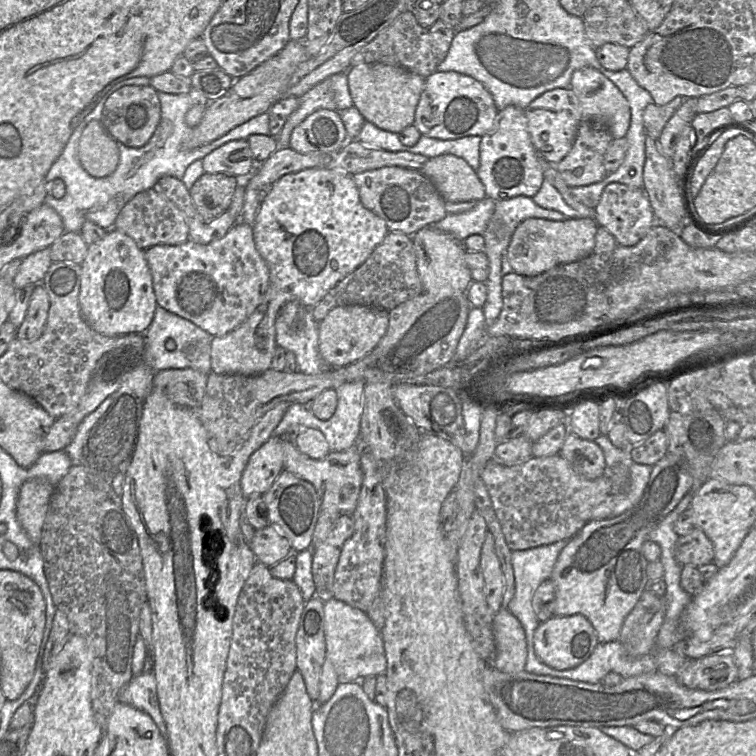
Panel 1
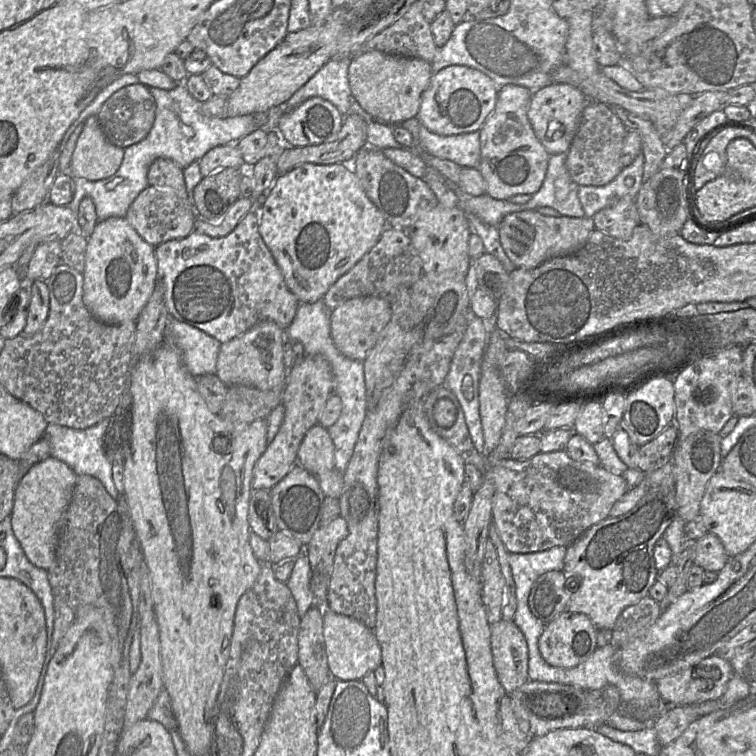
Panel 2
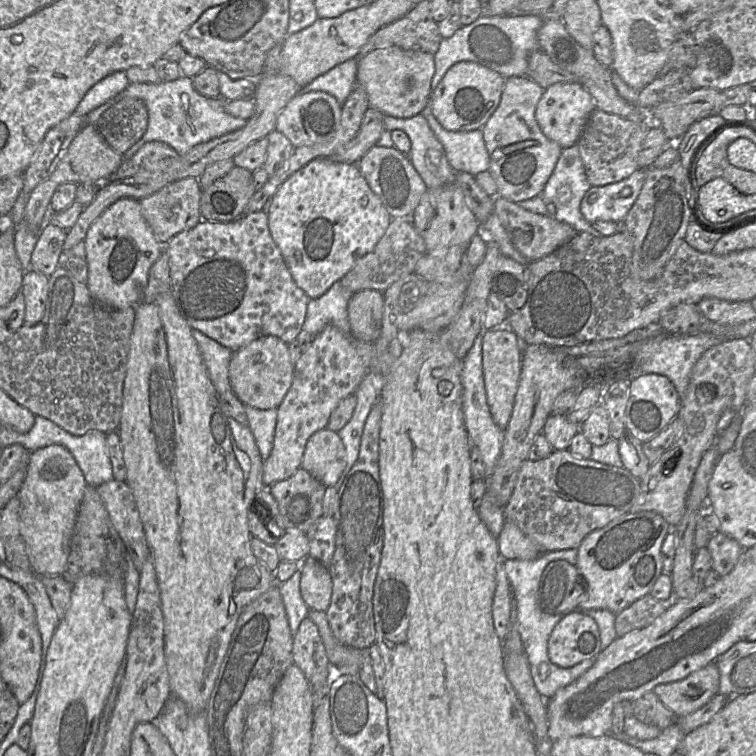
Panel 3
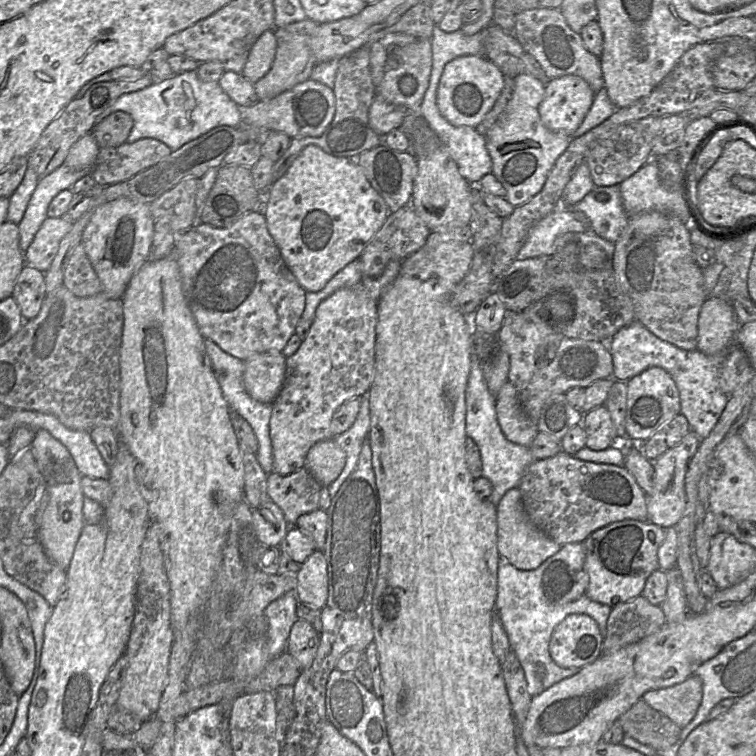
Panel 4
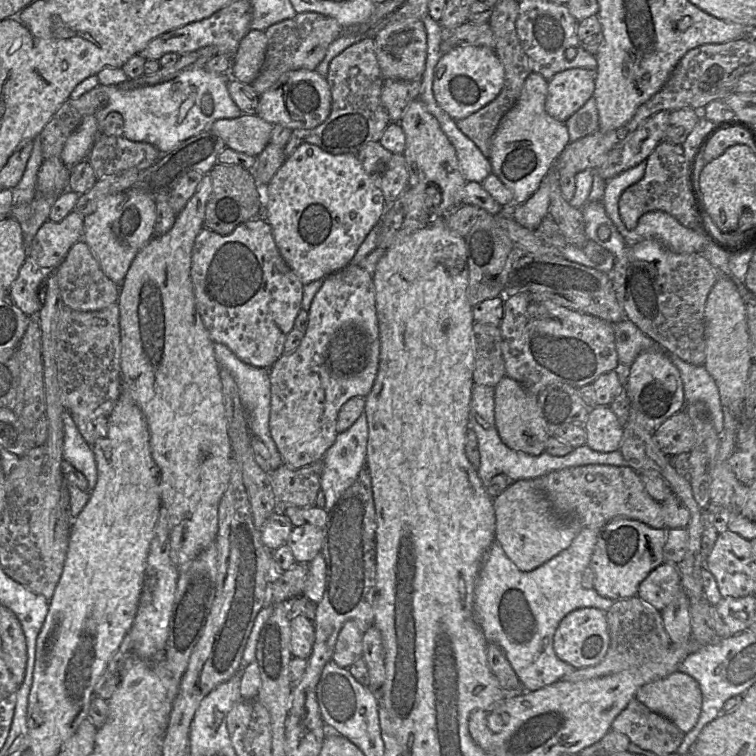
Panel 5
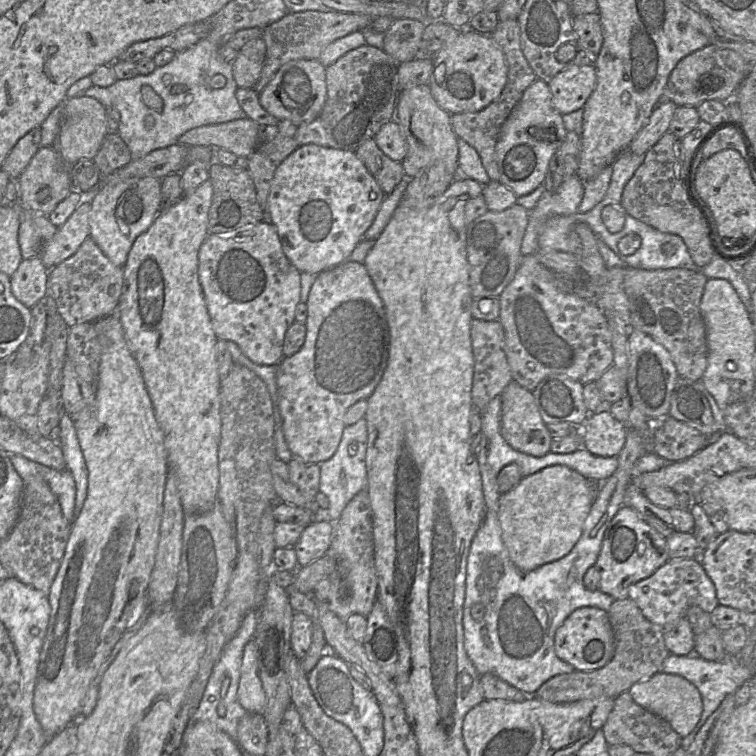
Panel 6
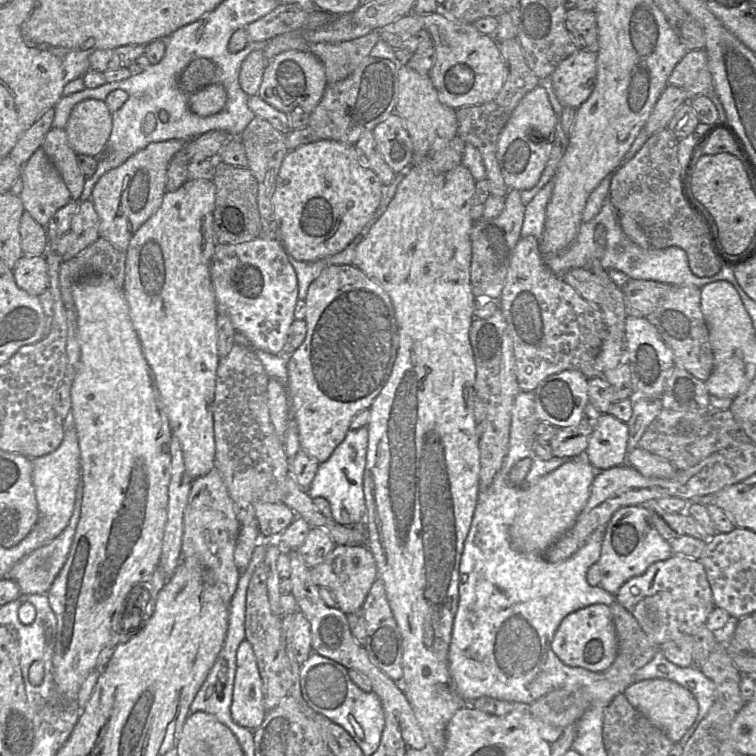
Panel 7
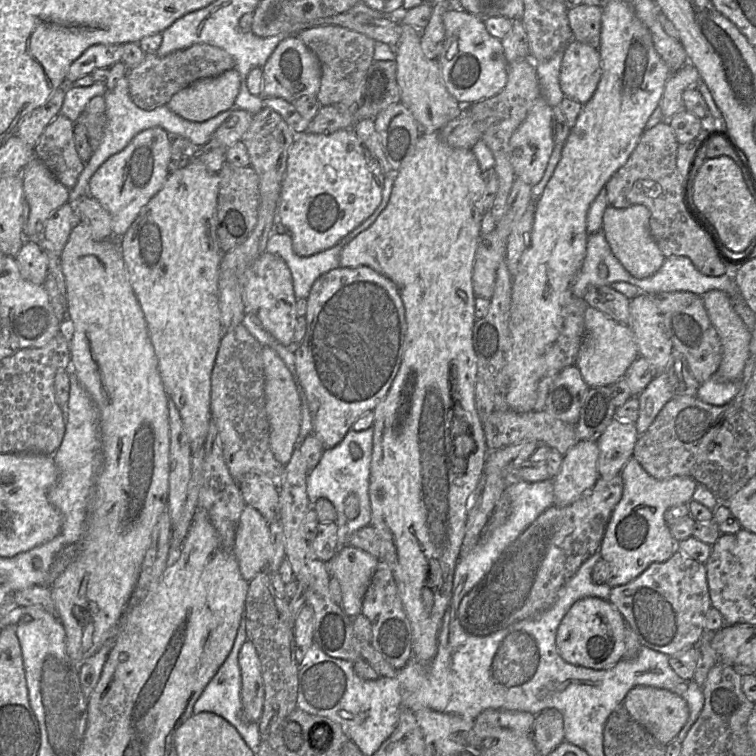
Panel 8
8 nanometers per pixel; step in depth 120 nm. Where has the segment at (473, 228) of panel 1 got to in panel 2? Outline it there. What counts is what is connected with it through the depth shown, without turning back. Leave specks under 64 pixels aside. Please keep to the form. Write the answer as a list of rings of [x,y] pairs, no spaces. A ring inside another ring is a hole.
[[[488,194],[462,199],[461,208],[465,214],[472,213],[483,222],[496,227],[506,215],[527,210],[525,205],[515,204],[510,200],[497,200]]]

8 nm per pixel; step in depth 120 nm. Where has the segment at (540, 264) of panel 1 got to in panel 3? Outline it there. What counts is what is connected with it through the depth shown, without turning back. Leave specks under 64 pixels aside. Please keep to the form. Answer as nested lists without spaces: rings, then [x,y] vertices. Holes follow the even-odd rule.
[[[500,196],[494,197],[494,213],[508,232],[513,246],[530,261],[551,254],[577,234],[572,226],[555,217],[533,213]]]

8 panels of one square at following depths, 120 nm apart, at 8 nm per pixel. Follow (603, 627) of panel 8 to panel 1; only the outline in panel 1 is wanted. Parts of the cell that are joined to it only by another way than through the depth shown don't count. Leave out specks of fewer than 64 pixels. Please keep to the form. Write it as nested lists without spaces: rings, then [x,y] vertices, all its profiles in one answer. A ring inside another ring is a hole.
[[[582,614],[553,616],[540,622],[534,632],[534,651],[536,656],[546,665],[566,670],[583,663],[594,651],[599,640],[590,621]]]

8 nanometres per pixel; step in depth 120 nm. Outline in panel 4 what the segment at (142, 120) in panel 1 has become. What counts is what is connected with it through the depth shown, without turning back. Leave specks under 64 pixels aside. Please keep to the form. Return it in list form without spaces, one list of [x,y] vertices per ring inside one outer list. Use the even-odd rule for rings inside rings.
[[[116,111],[97,122],[92,134],[100,148],[117,147],[127,141],[132,127],[131,115],[123,111]]]

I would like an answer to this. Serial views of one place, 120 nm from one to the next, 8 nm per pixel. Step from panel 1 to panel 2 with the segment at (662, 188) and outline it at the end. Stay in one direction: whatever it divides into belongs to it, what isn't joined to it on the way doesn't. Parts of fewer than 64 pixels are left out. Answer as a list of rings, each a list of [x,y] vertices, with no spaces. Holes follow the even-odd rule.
[[[611,107],[627,130],[636,131],[641,137],[642,153],[644,155],[642,182],[645,182],[656,173],[668,152],[663,143],[663,137],[649,120],[639,117],[622,107]]]

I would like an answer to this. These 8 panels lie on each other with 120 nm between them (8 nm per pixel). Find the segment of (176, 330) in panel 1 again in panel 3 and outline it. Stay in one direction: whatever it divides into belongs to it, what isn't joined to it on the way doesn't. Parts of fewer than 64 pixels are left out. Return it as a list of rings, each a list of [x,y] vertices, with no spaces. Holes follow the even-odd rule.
[[[192,329],[191,332],[199,347],[208,376],[217,393],[220,395],[233,392],[229,380],[229,364],[233,351],[196,329]]]

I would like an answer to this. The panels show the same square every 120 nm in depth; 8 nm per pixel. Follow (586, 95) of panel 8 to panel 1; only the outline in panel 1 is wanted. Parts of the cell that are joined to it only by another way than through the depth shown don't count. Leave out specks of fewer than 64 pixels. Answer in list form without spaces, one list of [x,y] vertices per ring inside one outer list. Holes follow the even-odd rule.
[[[570,87],[547,90],[527,105],[524,114],[532,144],[539,156],[550,164],[557,164],[572,148],[581,121],[580,105],[576,95]]]

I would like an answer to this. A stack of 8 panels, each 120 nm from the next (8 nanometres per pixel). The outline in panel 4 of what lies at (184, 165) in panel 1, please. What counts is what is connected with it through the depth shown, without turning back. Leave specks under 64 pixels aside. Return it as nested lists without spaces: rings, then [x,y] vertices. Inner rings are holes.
[[[196,71],[175,74],[171,78],[155,81],[141,90],[123,94],[98,116],[98,122],[116,111],[126,112],[133,119],[133,127],[126,142],[132,143],[143,138],[153,138],[166,144],[172,152],[213,128],[218,126],[238,127],[242,123],[239,106],[223,91],[219,83],[201,81]]]

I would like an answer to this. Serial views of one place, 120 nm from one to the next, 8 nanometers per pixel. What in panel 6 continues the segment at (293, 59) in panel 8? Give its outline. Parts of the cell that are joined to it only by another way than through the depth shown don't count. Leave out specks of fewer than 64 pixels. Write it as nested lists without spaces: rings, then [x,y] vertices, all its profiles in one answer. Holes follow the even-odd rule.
[[[298,59],[282,65],[259,93],[262,107],[277,120],[290,120],[297,126],[313,121],[327,99],[326,67],[319,60]]]

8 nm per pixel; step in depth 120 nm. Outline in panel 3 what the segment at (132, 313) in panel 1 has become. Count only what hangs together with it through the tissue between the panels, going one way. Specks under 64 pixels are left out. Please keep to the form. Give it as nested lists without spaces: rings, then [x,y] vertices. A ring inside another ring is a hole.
[[[122,198],[114,202],[89,227],[84,239],[89,292],[108,308],[135,307],[142,301],[149,270],[164,251],[143,218],[139,201]]]

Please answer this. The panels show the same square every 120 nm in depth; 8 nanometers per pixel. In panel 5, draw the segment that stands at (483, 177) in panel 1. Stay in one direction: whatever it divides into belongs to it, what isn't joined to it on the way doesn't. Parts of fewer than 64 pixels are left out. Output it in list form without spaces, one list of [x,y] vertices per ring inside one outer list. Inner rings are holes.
[[[537,72],[526,78],[518,100],[503,116],[492,138],[492,173],[512,192],[514,204],[524,203],[536,192],[570,142],[565,122],[554,119],[545,109],[548,81]]]

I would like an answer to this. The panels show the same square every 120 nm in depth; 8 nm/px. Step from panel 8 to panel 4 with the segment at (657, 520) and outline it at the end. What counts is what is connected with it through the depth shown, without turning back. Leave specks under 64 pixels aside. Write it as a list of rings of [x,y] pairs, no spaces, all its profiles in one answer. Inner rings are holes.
[[[636,519],[613,522],[592,532],[583,542],[586,553],[583,569],[589,575],[585,594],[611,607],[641,595],[647,578],[659,568],[658,548],[665,538],[663,527]]]

